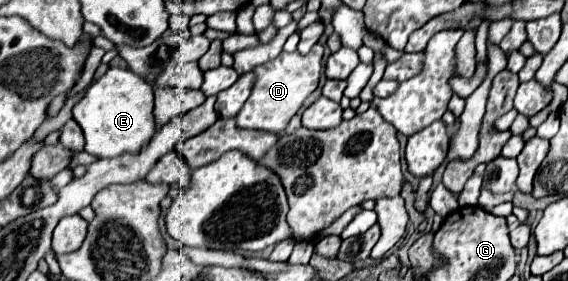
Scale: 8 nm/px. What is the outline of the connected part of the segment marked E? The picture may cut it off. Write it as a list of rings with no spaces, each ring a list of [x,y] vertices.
[[[110,67],[96,83],[92,83],[84,97],[74,105],[72,119],[82,127],[86,149],[96,157],[118,157],[122,153],[138,153],[158,131],[152,115],[154,93],[142,77],[130,69]]]

